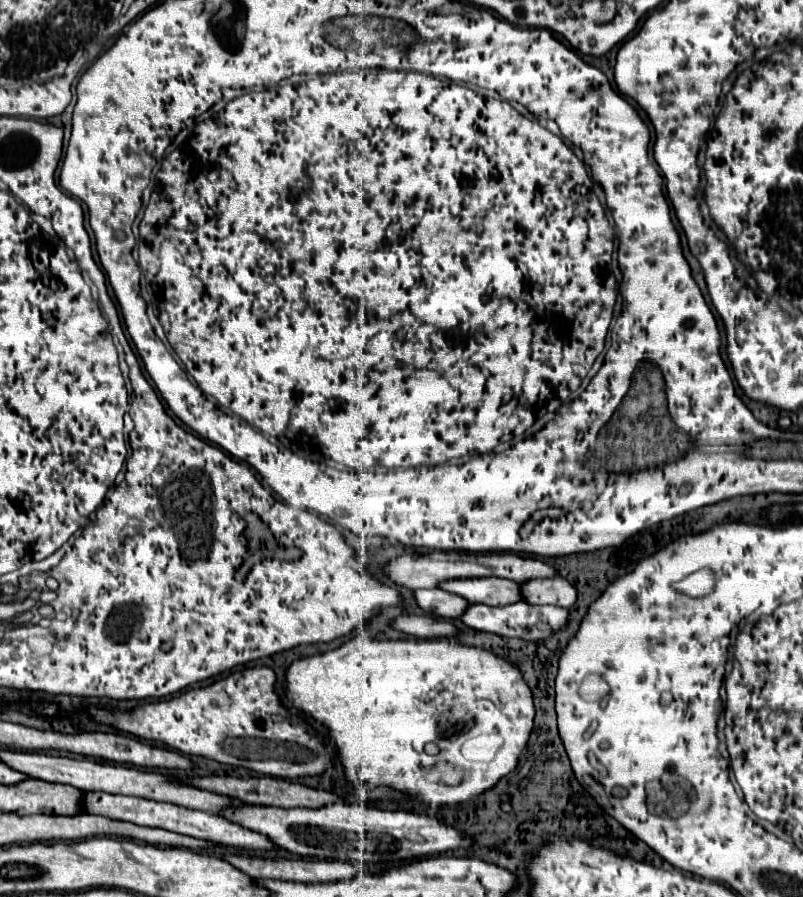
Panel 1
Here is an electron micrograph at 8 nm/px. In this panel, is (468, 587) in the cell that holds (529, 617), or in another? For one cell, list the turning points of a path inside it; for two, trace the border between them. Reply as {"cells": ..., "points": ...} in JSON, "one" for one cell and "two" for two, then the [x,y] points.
{"cells":"two","points":[[469,604],[487,604],[488,606],[502,607],[510,604],[515,604],[520,600]]}

